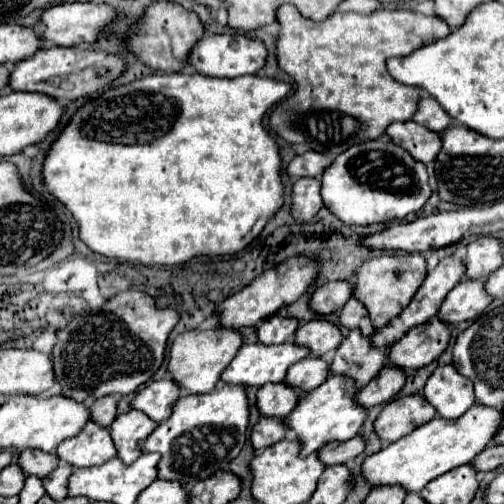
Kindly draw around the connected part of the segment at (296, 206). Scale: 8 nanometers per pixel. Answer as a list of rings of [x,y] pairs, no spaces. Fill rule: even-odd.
[[[299,178],[293,184],[293,218],[299,222],[309,222],[323,208],[321,200],[321,180],[319,178]]]

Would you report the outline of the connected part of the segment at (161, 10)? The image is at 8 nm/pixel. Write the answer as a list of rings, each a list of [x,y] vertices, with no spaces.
[[[155,2],[145,12],[145,18],[139,22],[139,32],[131,34],[127,46],[157,72],[181,72],[189,66],[189,54],[203,34],[205,26],[193,10],[185,10],[173,2]]]

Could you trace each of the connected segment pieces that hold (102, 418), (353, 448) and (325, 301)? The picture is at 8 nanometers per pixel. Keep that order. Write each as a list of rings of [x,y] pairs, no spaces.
[[[105,396],[95,400],[91,406],[91,420],[99,426],[109,426],[117,416],[117,396]]]
[[[355,436],[349,442],[329,442],[329,444],[325,444],[317,452],[317,456],[325,466],[335,466],[335,464],[347,464],[349,460],[353,460],[363,450],[365,450],[365,440],[361,436]]]
[[[327,282],[319,286],[309,300],[309,308],[315,314],[331,314],[339,310],[353,296],[353,284],[349,282]]]

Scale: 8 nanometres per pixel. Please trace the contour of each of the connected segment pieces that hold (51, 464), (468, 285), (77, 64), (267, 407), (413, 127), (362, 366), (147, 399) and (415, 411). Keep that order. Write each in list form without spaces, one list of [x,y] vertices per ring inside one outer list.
[[[23,450],[17,458],[17,464],[21,466],[25,476],[45,478],[57,468],[59,458],[55,454],[45,454],[41,450]]]
[[[463,278],[443,300],[437,316],[449,326],[475,320],[491,304],[491,296],[485,292],[485,280]]]
[[[47,46],[41,48],[35,56],[19,62],[9,78],[9,86],[21,92],[43,92],[63,102],[73,102],[77,98],[87,98],[115,78],[125,74],[127,60],[123,54],[113,54],[101,48],[65,48],[65,46]]]
[[[269,384],[261,386],[257,392],[257,408],[261,416],[275,416],[275,418],[285,418],[297,402],[303,392],[285,384]]]
[[[395,122],[387,128],[387,134],[395,144],[403,146],[413,158],[429,164],[441,150],[441,134],[417,124],[417,122]]]
[[[351,330],[347,338],[343,338],[341,346],[337,346],[335,356],[329,364],[329,374],[341,374],[351,378],[359,388],[367,386],[375,374],[385,366],[387,350],[373,348],[369,338],[361,336],[361,332]]]
[[[171,378],[155,380],[137,392],[137,396],[131,402],[131,408],[141,410],[153,422],[159,424],[165,418],[169,418],[171,406],[179,396],[181,396],[181,388],[173,384]]]
[[[401,396],[385,404],[373,422],[373,430],[385,444],[389,444],[387,440],[395,442],[431,418],[435,418],[435,408],[425,402],[423,396]]]

